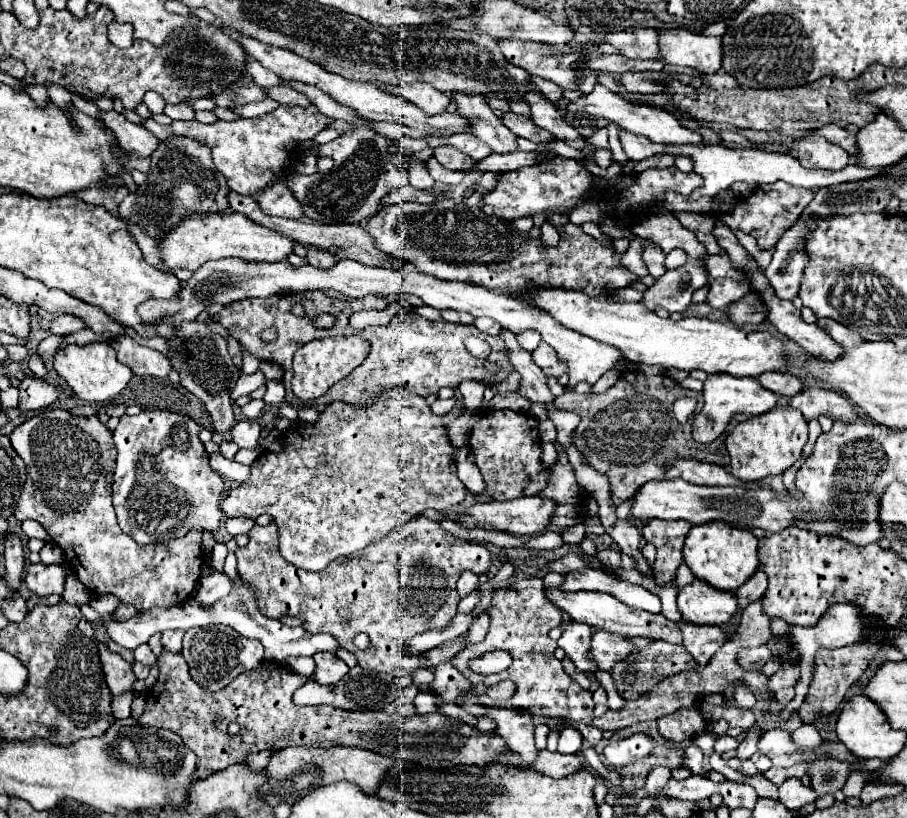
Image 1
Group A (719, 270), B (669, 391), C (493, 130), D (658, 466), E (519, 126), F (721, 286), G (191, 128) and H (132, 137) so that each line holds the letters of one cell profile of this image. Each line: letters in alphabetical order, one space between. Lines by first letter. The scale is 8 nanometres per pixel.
A
B D
C
E
F
G
H

